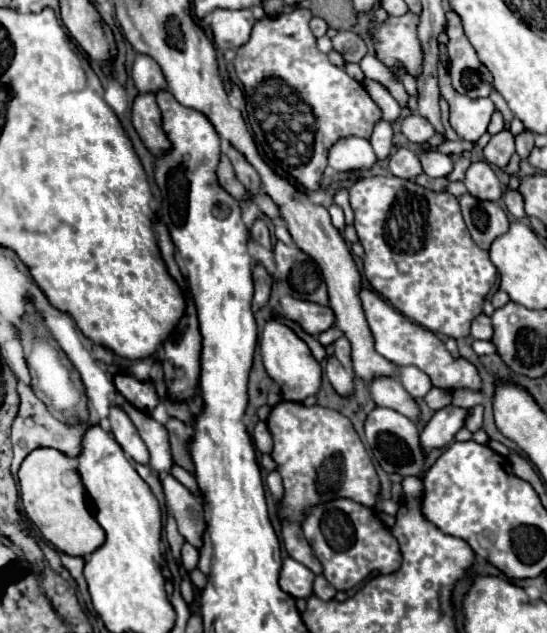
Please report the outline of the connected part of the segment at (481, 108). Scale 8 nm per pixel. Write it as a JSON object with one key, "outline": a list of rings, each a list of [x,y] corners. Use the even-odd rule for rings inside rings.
{"outline":[[[439,66],[439,88],[441,88],[441,96],[451,106],[451,126],[453,126],[453,130],[463,140],[477,142],[487,132],[491,114],[495,110],[493,102],[489,98],[471,100],[467,96],[457,94],[453,90],[449,74],[443,66]]]}

